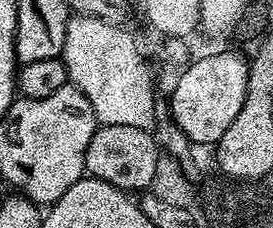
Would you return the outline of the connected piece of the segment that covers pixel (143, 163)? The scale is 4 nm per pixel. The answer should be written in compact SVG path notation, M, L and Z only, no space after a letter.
M100 125L84 154L85 172L93 179L101 179L125 193L143 193L153 186L156 170L162 162L158 139L151 130L134 125Z

